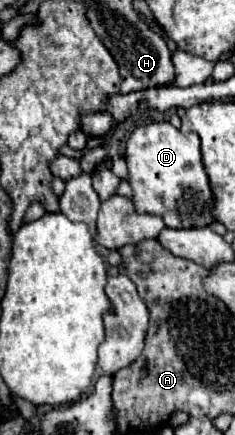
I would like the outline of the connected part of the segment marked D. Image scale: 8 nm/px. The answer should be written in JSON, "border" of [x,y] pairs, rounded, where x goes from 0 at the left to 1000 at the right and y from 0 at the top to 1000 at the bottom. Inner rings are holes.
{"border":[[[723,280],[579,294],[536,331],[536,377],[587,492],[672,492],[715,524],[885,524],[911,510],[911,441],[868,391],[843,308],[774,308]]]}

